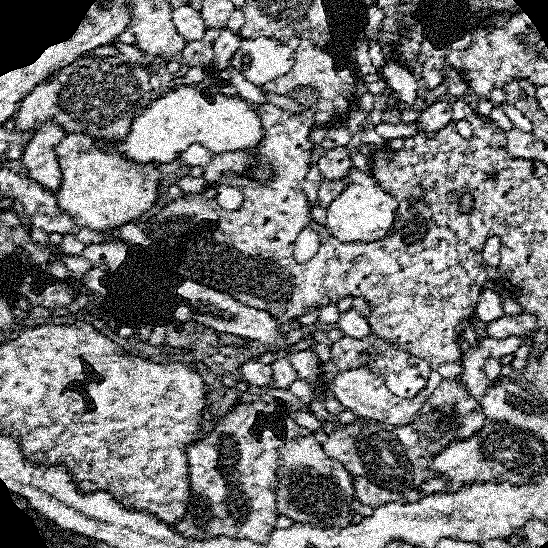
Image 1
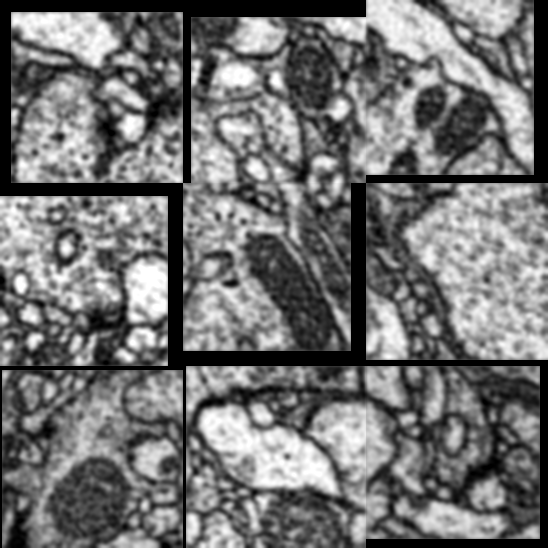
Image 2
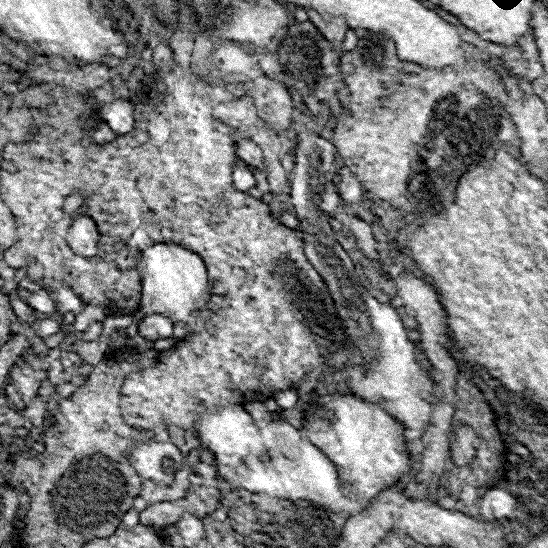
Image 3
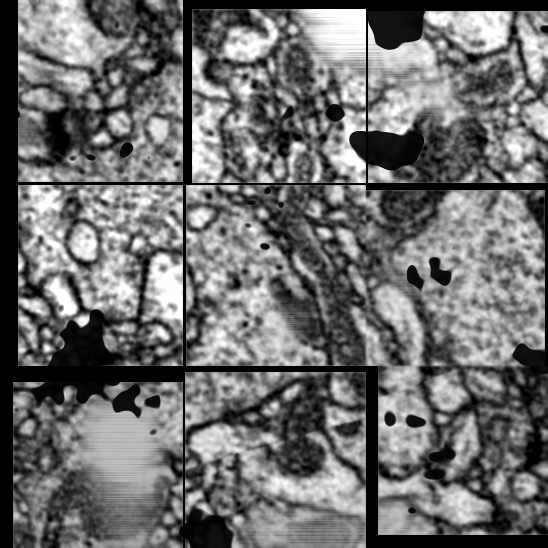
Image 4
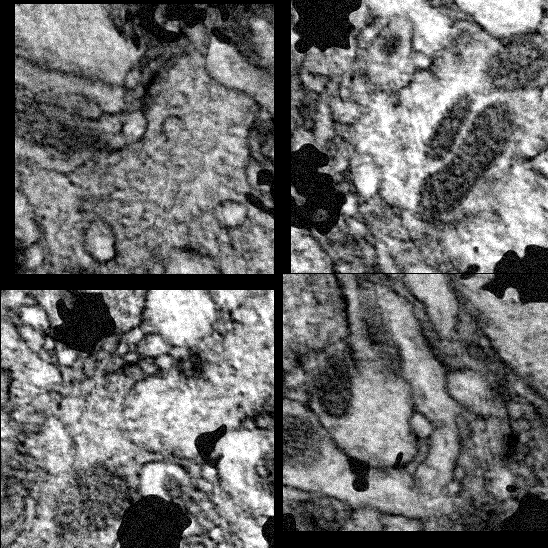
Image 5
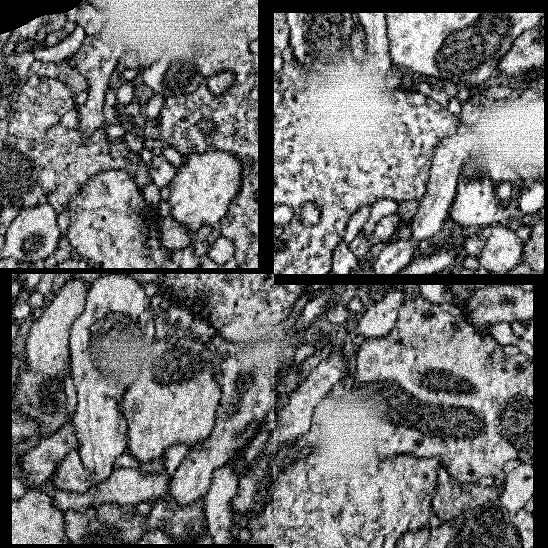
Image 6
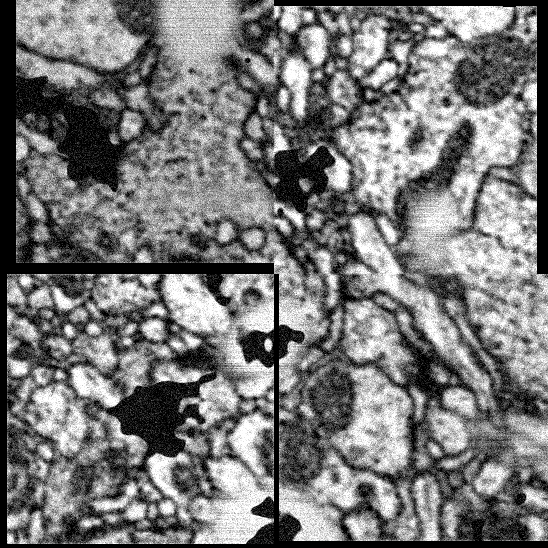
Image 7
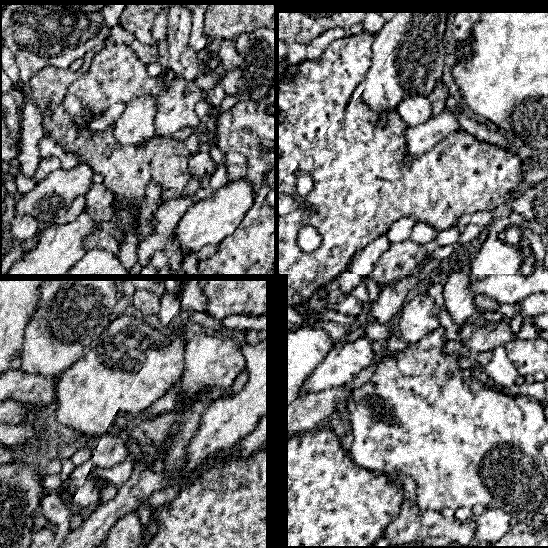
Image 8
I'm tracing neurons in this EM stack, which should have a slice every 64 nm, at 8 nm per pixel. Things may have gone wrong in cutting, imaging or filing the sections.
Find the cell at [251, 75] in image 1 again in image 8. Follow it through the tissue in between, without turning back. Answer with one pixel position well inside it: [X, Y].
[55, 194]

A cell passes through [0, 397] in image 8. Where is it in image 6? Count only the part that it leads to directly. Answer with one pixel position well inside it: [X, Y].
[38, 464]

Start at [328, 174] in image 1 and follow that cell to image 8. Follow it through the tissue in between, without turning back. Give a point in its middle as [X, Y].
[200, 164]

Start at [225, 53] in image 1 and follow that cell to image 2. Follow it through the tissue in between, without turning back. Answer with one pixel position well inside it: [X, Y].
[163, 492]

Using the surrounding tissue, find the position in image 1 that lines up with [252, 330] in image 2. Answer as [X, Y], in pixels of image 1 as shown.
[236, 214]

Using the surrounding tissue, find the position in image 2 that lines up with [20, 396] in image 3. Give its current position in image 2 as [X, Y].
[22, 400]

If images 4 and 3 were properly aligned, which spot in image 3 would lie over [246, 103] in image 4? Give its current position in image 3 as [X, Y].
[256, 91]

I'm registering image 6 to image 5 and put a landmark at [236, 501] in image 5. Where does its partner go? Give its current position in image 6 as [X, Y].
[74, 306]

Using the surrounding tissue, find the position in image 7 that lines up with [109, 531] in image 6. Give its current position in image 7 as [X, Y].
[463, 522]

